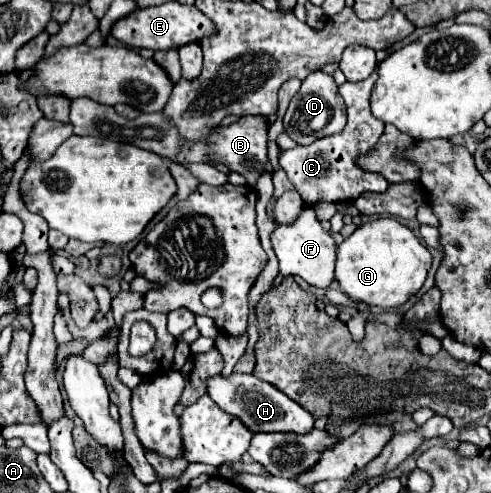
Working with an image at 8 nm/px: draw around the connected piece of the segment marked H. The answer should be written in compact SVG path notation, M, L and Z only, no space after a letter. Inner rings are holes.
M233 372L229 378L221 378L217 374L209 380L207 392L223 410L229 410L229 414L241 418L241 422L245 422L245 426L249 426L249 430L253 430L253 432L307 434L313 430L313 424L315 424L315 418L307 410L303 410L295 400L285 396L273 384L267 384L259 378L251 378L251 374L235 374Z

